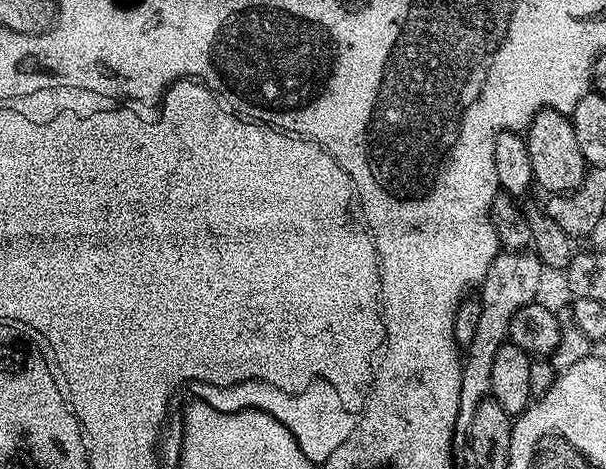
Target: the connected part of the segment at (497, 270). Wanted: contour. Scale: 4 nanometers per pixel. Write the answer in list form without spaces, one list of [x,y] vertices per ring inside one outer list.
[[[503,250],[493,258],[477,292],[481,302],[481,318],[478,319],[477,332],[473,335],[472,344],[465,349],[465,359],[462,361],[461,398],[455,423],[456,437],[463,438],[468,435],[478,404],[489,396],[493,358],[497,358],[497,350],[501,350],[501,346],[508,343],[513,314],[517,314],[521,306],[536,303],[538,296],[535,295],[543,284],[543,275],[545,275],[544,266],[534,251]]]

